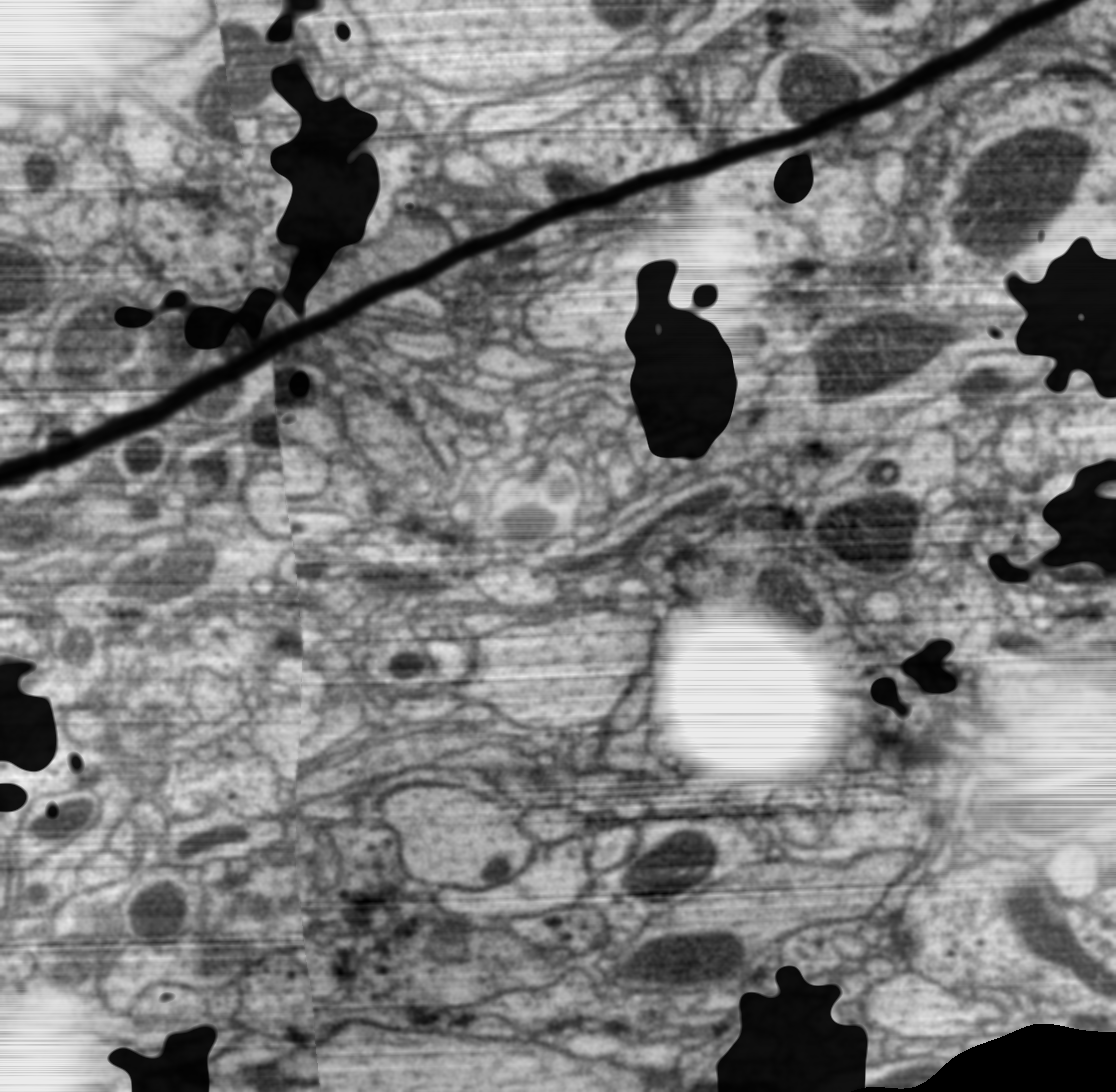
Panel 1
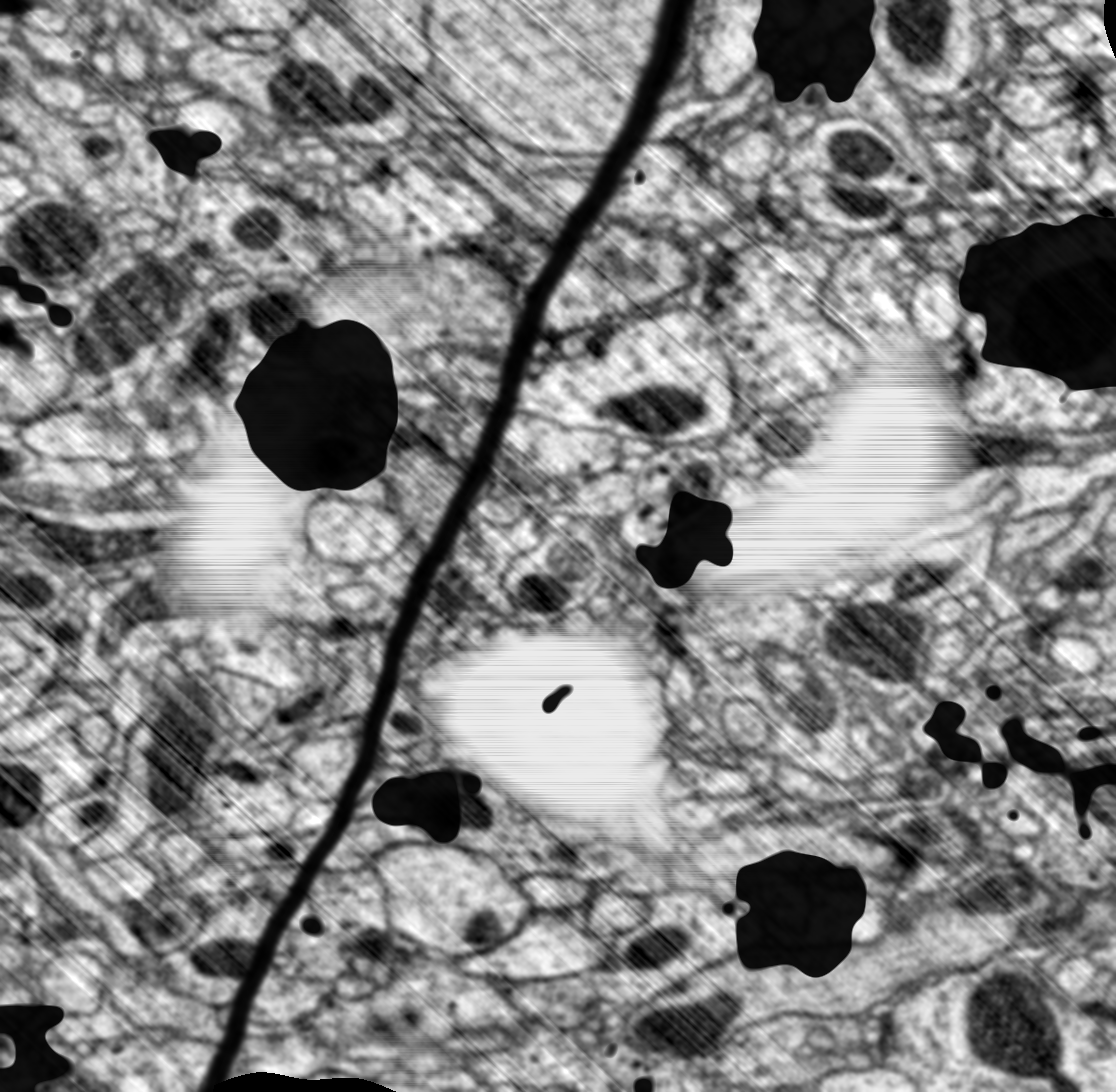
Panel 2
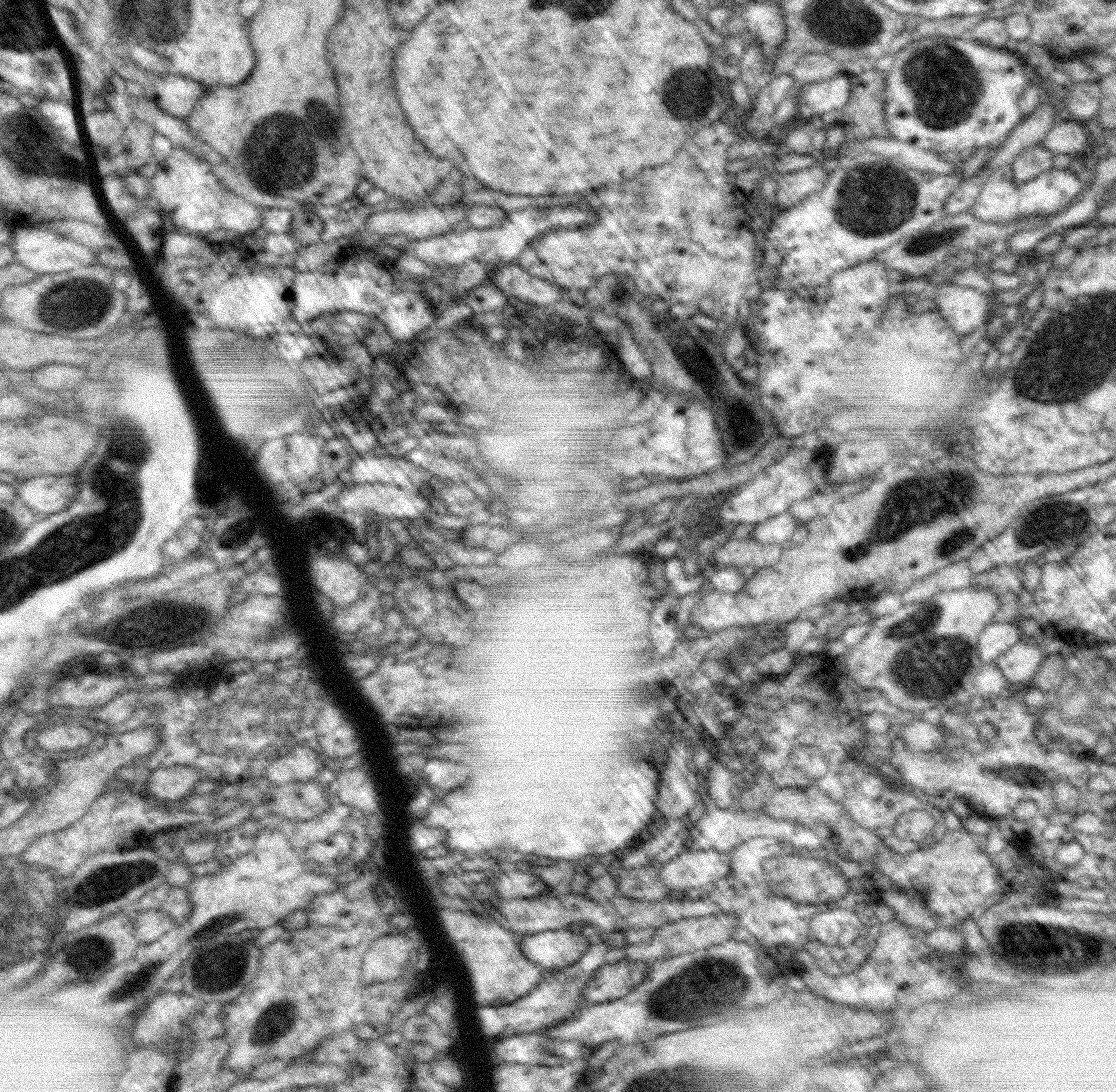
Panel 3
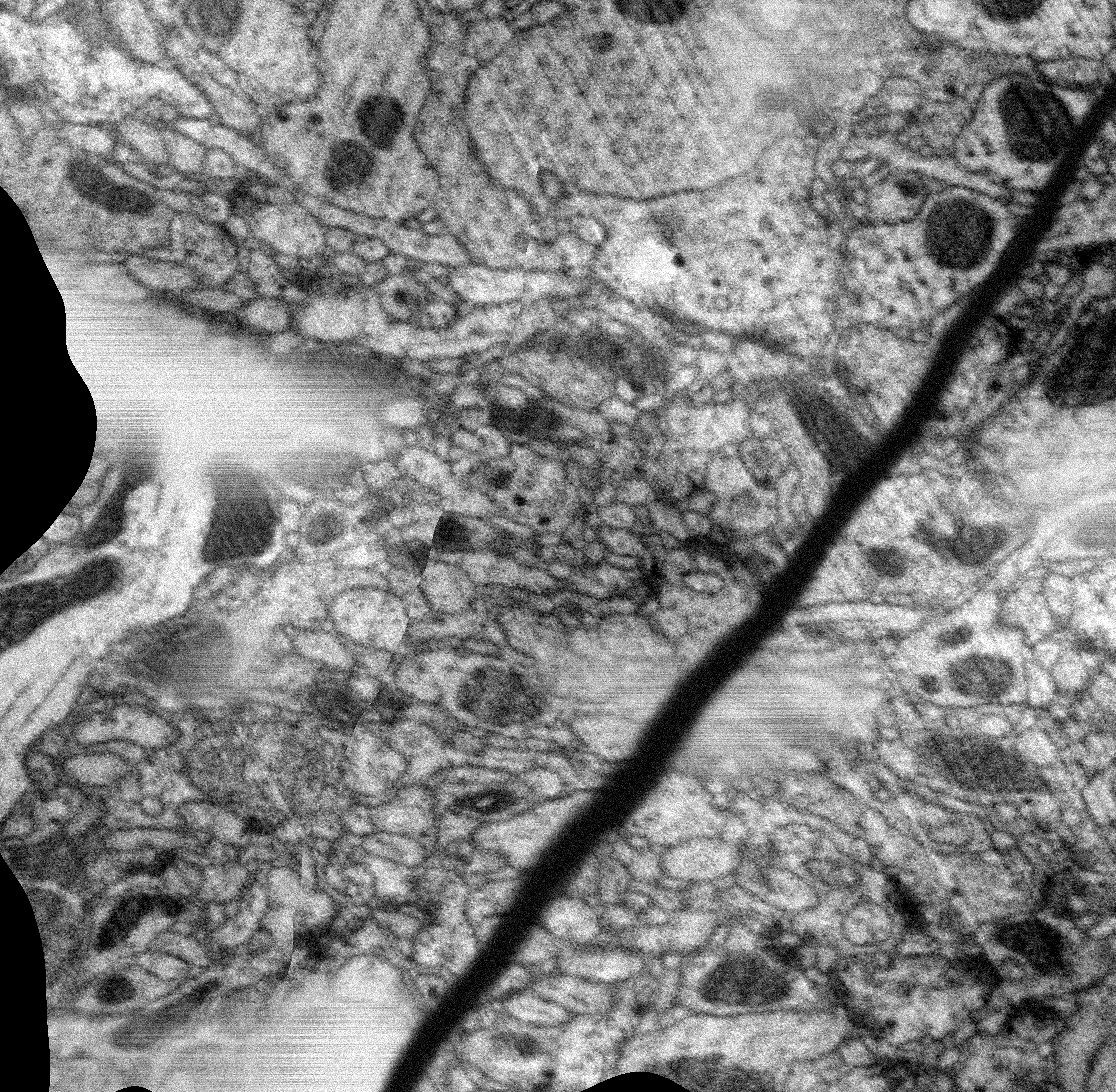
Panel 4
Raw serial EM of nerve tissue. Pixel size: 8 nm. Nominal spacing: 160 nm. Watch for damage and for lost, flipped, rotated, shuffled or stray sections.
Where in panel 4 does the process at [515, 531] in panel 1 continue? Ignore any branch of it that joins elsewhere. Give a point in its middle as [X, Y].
[623, 636]

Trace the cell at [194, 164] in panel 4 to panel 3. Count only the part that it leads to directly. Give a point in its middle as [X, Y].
[101, 128]

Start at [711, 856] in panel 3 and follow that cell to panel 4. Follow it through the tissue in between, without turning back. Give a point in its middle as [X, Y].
[702, 860]

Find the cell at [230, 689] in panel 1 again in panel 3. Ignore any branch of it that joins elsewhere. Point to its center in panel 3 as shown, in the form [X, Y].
[300, 766]

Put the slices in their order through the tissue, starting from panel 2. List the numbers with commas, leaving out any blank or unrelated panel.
2, 1, 3, 4

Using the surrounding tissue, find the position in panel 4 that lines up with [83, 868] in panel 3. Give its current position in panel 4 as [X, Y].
[107, 898]

